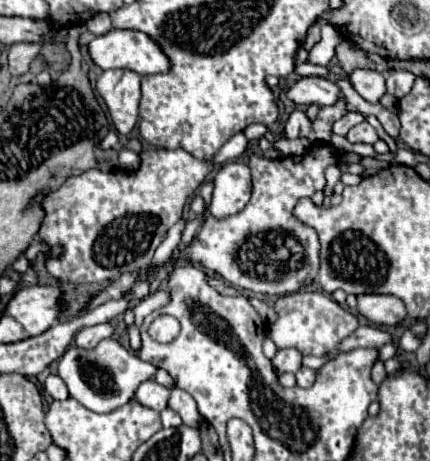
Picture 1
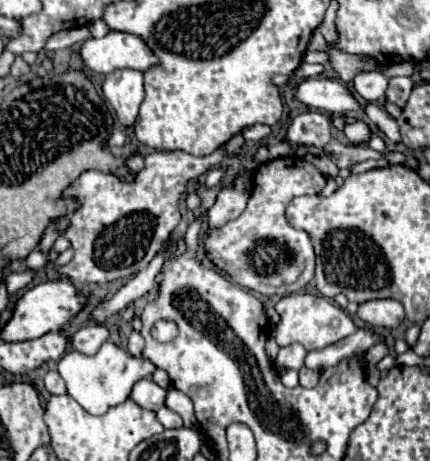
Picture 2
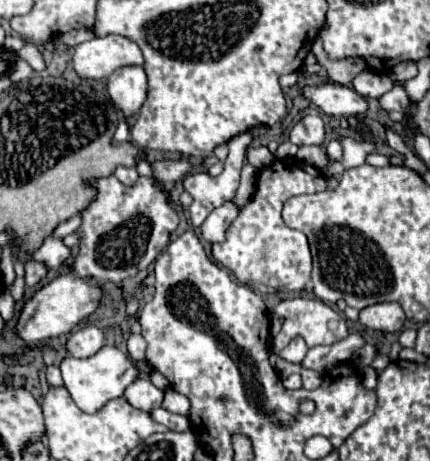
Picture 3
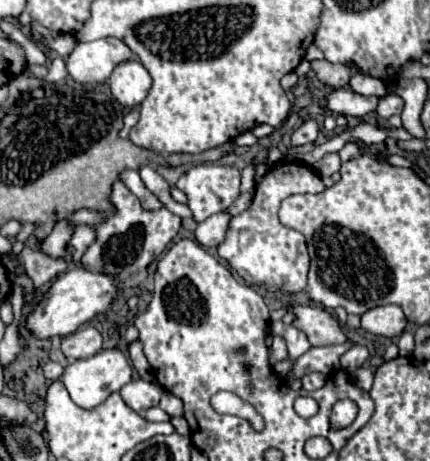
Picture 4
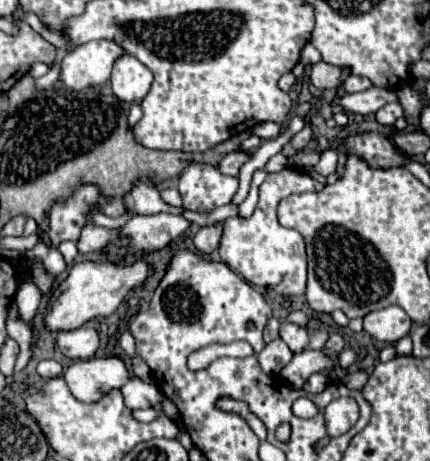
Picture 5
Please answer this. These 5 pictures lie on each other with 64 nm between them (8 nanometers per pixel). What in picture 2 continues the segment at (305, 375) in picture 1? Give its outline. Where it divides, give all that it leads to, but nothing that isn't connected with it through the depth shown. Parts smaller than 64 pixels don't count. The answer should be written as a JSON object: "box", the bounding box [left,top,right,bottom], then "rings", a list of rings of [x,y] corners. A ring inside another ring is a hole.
{"box":[298,368,320,388],"rings":[[[300,368],[298,370],[298,374],[300,374],[300,386],[304,386],[304,388],[314,388],[316,384],[318,384],[318,378],[320,378],[320,374],[318,372],[312,372],[310,368]]]}

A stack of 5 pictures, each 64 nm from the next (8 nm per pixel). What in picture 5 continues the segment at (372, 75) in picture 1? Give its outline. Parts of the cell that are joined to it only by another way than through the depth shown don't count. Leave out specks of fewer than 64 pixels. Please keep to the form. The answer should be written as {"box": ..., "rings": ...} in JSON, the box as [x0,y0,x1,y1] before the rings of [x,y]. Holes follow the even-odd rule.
{"box":[342,76,372,94],"rings":[[[348,76],[342,86],[344,86],[344,92],[354,94],[354,92],[362,92],[364,88],[370,88],[372,82],[368,78],[362,78],[362,76]]]}

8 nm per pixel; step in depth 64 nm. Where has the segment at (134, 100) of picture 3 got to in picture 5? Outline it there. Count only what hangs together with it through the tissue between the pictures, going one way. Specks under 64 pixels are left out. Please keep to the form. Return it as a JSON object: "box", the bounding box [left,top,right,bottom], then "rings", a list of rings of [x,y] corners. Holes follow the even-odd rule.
{"box":[112,54,152,102],"rings":[[[122,54],[112,68],[112,90],[124,102],[140,102],[152,84],[152,72],[134,56]]]}

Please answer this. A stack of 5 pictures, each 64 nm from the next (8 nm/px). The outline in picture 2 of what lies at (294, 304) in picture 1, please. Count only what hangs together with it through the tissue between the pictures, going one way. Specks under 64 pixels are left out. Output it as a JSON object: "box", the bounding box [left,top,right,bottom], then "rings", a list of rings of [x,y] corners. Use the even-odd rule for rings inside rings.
{"box":[272,294,356,350],"rings":[[[290,294],[276,304],[276,312],[280,314],[280,322],[278,322],[276,332],[272,336],[280,348],[286,347],[292,342],[304,344],[306,350],[326,348],[328,344],[334,344],[336,340],[342,340],[344,336],[350,336],[352,332],[356,332],[352,318],[340,306],[332,304],[324,296]]]}

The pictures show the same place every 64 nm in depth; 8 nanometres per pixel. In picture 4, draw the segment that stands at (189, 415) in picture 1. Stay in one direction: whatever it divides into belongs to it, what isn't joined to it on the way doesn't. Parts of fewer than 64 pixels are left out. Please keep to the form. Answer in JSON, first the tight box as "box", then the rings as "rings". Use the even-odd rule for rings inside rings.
{"box":[160,394,182,416],"rings":[[[164,394],[162,396],[162,400],[160,400],[160,408],[166,412],[166,414],[170,414],[170,416],[182,416],[182,404],[180,404],[180,400],[176,398],[176,396],[172,396],[172,394]]]}

